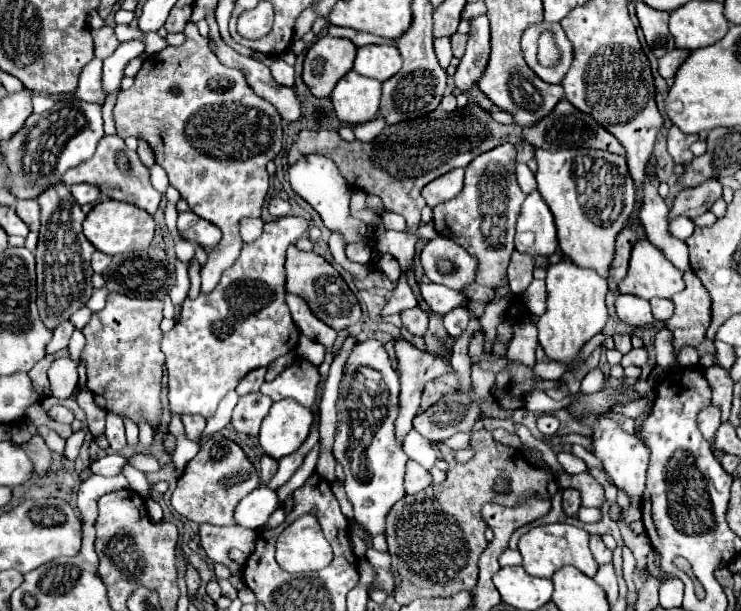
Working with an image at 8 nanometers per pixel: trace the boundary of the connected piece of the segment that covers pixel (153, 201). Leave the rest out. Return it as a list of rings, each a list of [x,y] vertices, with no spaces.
[[[104,136],[100,140],[94,156],[90,160],[86,160],[84,164],[78,164],[76,168],[70,168],[64,174],[62,182],[68,186],[80,184],[80,182],[90,182],[90,184],[98,186],[106,198],[132,202],[134,206],[146,210],[148,214],[154,214],[162,200],[162,194],[158,190],[154,190],[154,186],[150,184],[150,170],[140,162],[138,154],[134,150],[130,150],[124,144],[124,140],[118,136]]]

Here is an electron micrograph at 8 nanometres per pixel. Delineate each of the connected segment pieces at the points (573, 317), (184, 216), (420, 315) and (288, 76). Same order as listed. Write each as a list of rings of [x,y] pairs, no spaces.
[[[562,260],[548,268],[546,292],[548,300],[546,312],[538,322],[538,342],[552,360],[572,364],[580,346],[592,336],[596,336],[608,320],[604,304],[608,284],[596,270],[580,268],[570,260]]]
[[[190,210],[178,214],[176,228],[184,240],[190,240],[192,244],[202,246],[206,252],[212,252],[220,244],[220,238],[222,238],[222,232],[214,224],[210,224],[208,220],[202,220]]]
[[[412,308],[412,310],[404,310],[402,314],[402,324],[408,332],[412,332],[414,336],[422,336],[428,328],[428,314],[422,308]]]
[[[276,60],[272,66],[270,66],[270,72],[272,72],[272,78],[282,84],[282,86],[288,86],[288,88],[294,88],[294,68],[288,66],[284,60]]]

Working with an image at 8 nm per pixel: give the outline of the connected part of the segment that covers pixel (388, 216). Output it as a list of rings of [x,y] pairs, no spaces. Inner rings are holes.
[[[390,211],[382,216],[382,221],[387,230],[404,231],[406,228],[405,219]]]

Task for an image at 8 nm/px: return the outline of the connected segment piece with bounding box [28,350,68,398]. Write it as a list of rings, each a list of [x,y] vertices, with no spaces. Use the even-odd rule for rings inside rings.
[[[62,350],[62,352],[54,354],[54,356],[46,356],[46,358],[42,358],[42,360],[28,372],[28,376],[30,376],[30,380],[32,380],[32,388],[36,390],[40,398],[52,396],[52,392],[50,392],[50,382],[48,382],[48,374],[46,374],[46,372],[48,372],[52,360],[58,358],[58,356],[68,356],[68,354],[66,354],[66,350]]]

